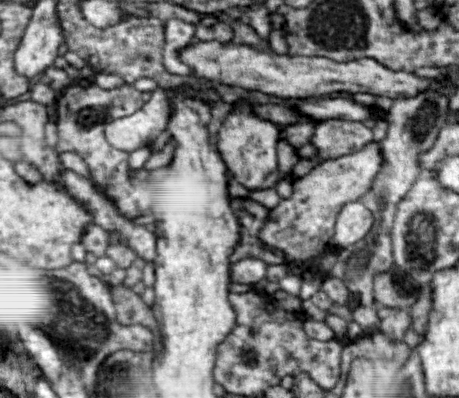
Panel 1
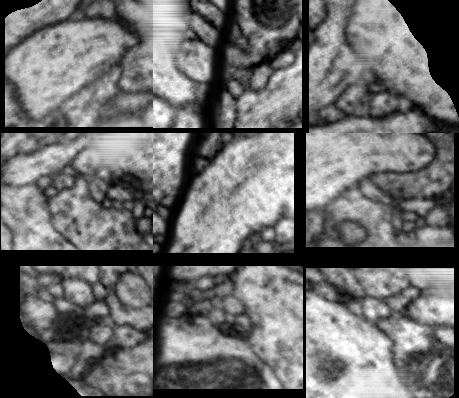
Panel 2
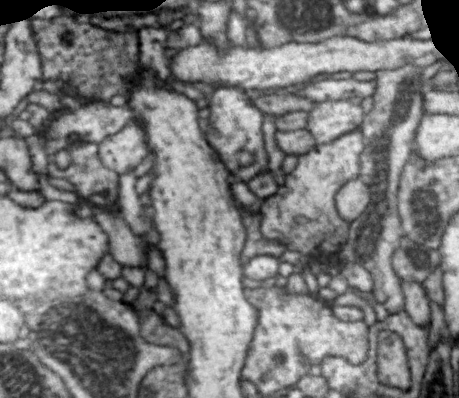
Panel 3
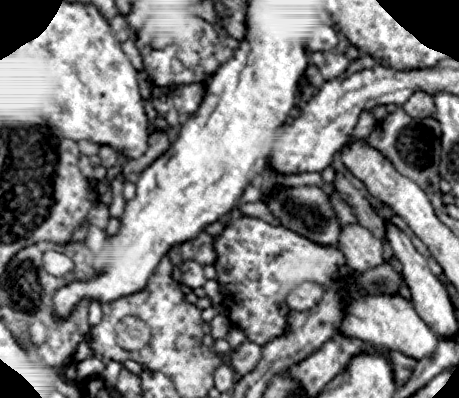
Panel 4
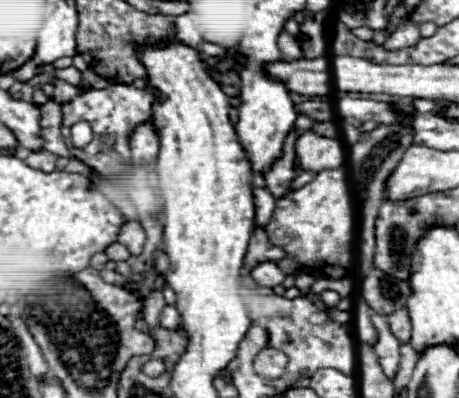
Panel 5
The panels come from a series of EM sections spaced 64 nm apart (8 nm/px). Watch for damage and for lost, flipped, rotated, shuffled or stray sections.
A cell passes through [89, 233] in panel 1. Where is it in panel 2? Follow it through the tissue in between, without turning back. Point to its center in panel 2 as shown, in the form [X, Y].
[233, 303]

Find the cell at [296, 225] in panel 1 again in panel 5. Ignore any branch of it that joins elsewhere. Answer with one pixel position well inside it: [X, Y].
[314, 224]

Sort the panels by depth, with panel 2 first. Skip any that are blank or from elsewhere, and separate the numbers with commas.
2, 4, 5, 3, 1

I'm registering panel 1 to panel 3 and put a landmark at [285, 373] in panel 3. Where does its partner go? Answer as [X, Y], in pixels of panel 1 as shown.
[254, 381]

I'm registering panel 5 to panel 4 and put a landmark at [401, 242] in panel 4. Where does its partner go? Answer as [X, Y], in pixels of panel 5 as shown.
[365, 108]

